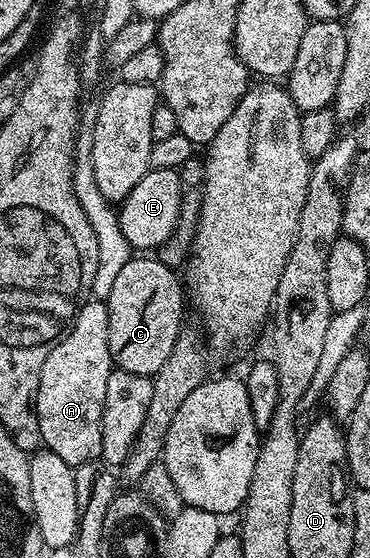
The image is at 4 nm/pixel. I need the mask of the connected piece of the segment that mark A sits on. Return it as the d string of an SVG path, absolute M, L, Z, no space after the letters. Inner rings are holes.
M91 297L79 304L69 330L45 357L35 402L42 446L57 453L72 469L94 463L101 456L105 385L109 385L112 370L107 305L104 300Z

